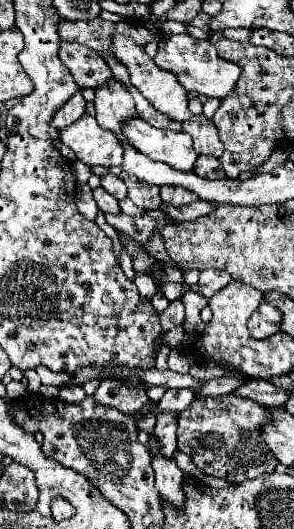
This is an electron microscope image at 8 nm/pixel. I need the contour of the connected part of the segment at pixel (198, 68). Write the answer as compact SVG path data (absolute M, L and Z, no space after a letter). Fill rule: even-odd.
M180 34L180 36L164 36L164 40L158 46L158 54L154 62L176 74L178 82L186 90L196 90L198 94L204 94L208 98L218 98L224 100L228 94L232 94L238 86L238 78L242 74L242 68L234 62L222 60L216 52L216 48L208 40L198 40L190 34Z

